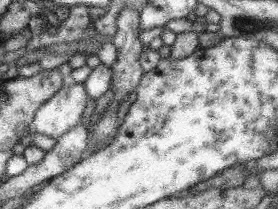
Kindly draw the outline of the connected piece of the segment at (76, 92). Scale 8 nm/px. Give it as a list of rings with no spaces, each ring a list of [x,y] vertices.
[[[62,83],[60,89],[35,111],[32,133],[58,139],[80,122],[88,100],[82,83]]]

